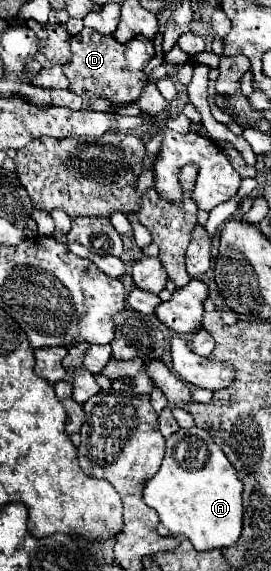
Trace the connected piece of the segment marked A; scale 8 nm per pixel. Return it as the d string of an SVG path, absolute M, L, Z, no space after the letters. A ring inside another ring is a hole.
M191 427L179 429L167 439L165 459L157 475L145 485L143 499L159 513L171 535L185 535L197 551L209 551L229 547L239 539L243 525L241 493L243 485L221 447L205 429Z

